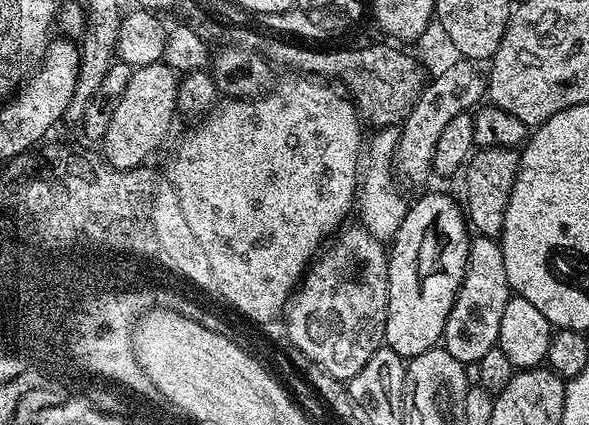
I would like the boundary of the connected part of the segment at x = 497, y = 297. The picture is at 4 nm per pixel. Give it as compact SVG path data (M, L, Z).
M482 236L472 237L467 271L449 312L449 320L445 320L442 349L447 350L449 356L453 356L453 360L458 362L479 362L485 352L498 347L501 316L505 313L505 304L509 304L512 296L511 285L507 283L505 276L503 249L498 241Z

